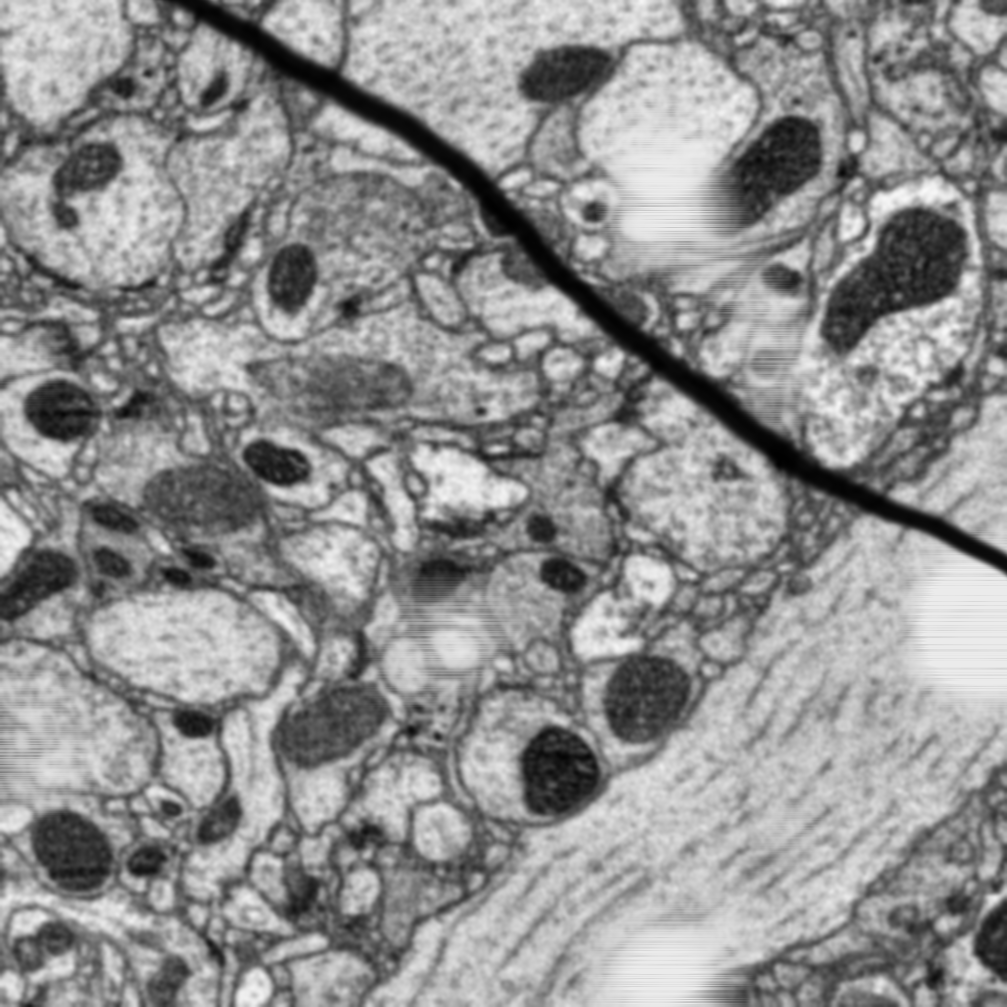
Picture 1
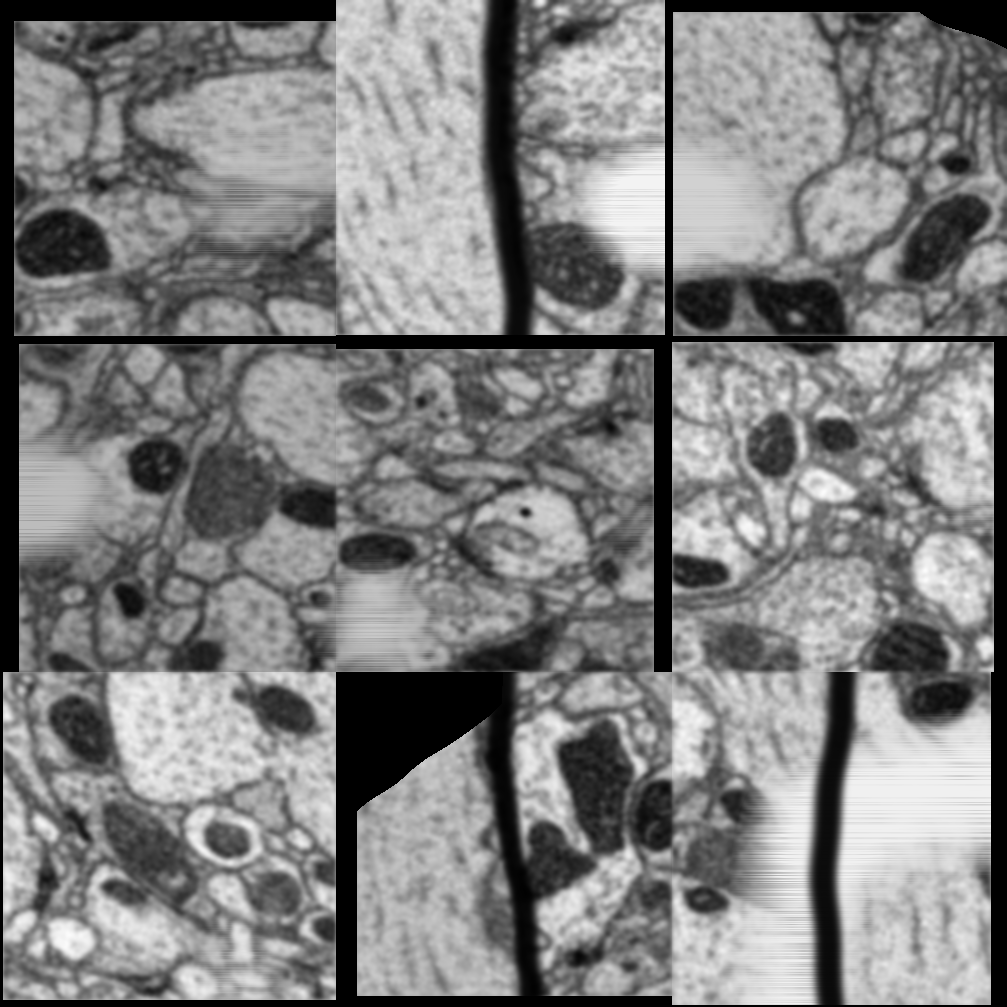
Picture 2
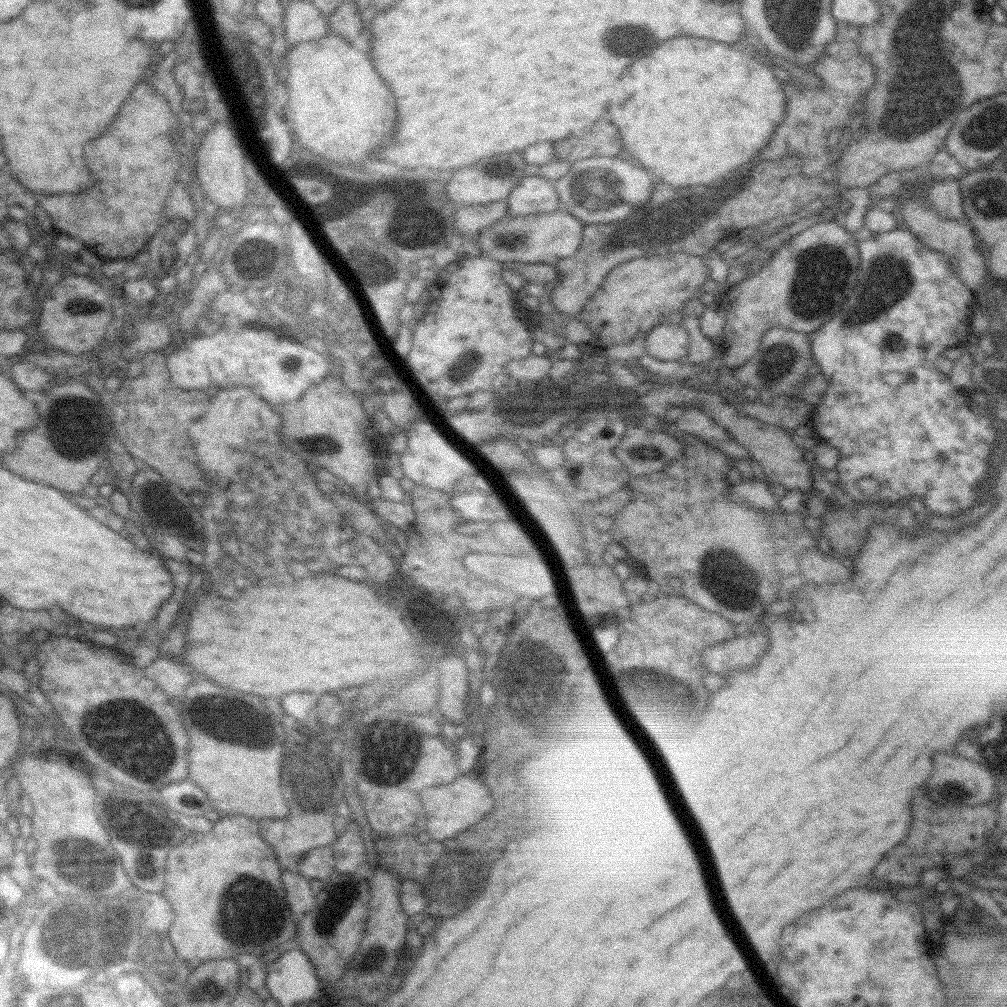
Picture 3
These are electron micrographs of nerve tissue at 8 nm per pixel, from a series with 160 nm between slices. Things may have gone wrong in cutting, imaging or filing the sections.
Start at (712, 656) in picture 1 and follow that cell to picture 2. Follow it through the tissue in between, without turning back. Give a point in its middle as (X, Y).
(530, 186)

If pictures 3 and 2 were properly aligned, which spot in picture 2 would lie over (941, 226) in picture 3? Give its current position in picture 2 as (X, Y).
(572, 706)

